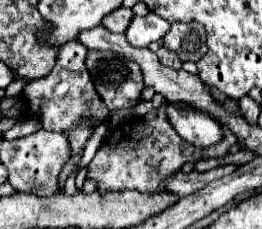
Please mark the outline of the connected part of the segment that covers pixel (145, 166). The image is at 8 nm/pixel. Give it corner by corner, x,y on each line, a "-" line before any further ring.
163,102
161,108
155,108
137,122
135,136
129,136
125,130
121,130
121,126
109,132
109,136
101,142
93,162
87,166
87,180
95,180
99,192
167,192
165,180
173,176
173,172
181,170
185,162
221,158
233,144
237,144
237,136
231,132
231,128
227,124
221,124
221,128
225,128
225,140
221,140
221,144
213,144
213,148
193,148
193,144
181,140
181,136
177,136
177,132
169,128
169,116
165,116

